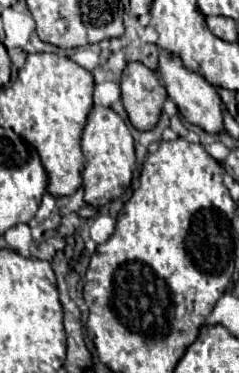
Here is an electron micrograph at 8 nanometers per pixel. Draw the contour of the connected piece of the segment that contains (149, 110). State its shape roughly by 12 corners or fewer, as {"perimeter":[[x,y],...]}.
{"perimeter":[[139,61],[123,69],[121,99],[131,125],[159,121],[167,91]]}

